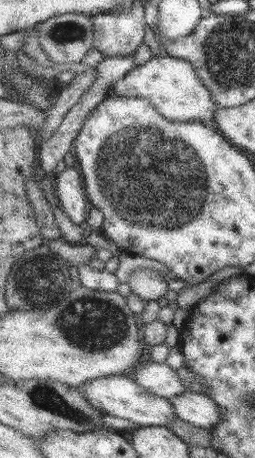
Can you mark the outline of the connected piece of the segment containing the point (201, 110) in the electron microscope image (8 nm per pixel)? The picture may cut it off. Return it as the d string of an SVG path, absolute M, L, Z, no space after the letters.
M169 54L151 57L143 65L138 65L120 80L120 82L113 84L111 90L113 94L123 96L124 98L142 97L149 100L164 118L177 123L204 122L205 124L212 125L215 118L215 110L218 108L216 102L213 101L212 93L201 83L201 79L198 78L194 65L187 60L182 60Z

